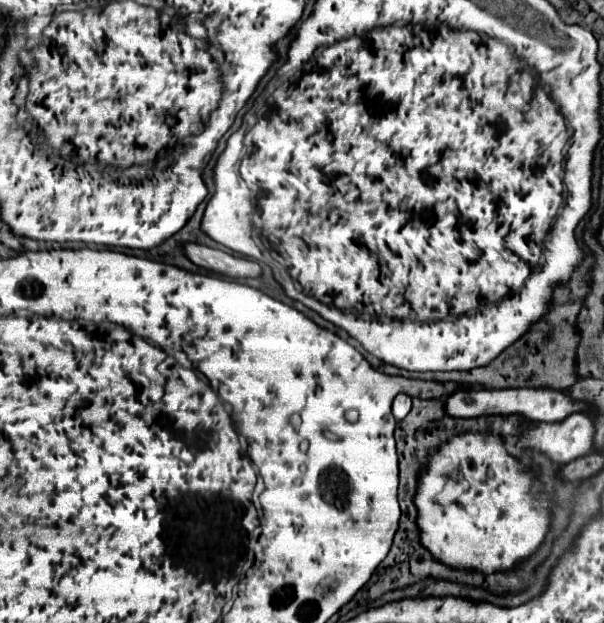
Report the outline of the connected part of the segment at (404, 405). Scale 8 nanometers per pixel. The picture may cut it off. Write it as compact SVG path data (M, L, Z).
M398 394L398 396L394 398L392 414L394 414L396 420L404 420L406 414L410 412L410 408L412 408L412 398L410 398L408 394Z

